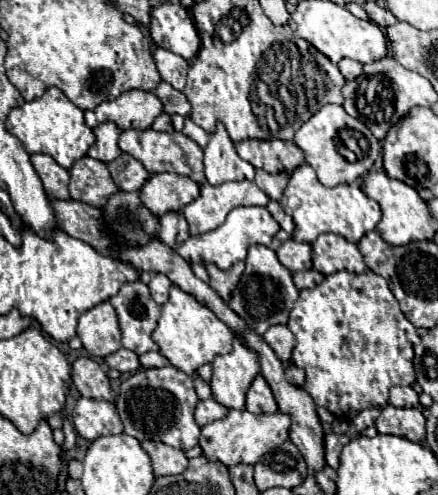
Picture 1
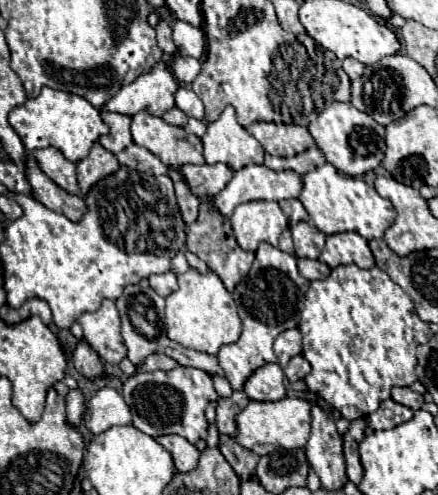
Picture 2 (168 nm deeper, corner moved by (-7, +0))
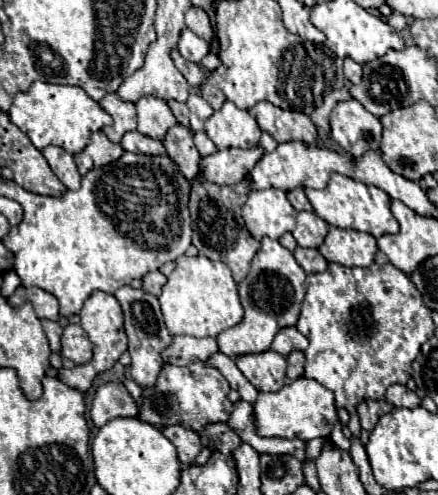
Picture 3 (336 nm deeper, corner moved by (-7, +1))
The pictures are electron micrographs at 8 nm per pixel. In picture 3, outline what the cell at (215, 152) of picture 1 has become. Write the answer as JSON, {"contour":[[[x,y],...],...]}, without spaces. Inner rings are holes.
{"contour":[[[225,102],[205,124],[207,136],[217,144],[217,148],[251,148],[259,144],[261,128],[255,118],[237,108],[233,102]]]}

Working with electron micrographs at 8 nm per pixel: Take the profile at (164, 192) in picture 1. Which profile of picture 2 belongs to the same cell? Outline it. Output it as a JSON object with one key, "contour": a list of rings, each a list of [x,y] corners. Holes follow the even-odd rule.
{"contour":[[[207,163],[205,165],[183,165],[181,177],[185,179],[193,195],[197,195],[199,199],[211,199],[231,181],[233,171],[223,163],[217,163],[215,167]]]}

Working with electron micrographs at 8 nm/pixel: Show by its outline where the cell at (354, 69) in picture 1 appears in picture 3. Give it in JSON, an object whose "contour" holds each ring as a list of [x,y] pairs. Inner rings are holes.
{"contour":[[[345,58],[343,72],[345,72],[345,78],[347,78],[351,84],[359,84],[359,82],[361,82],[361,66],[359,66],[357,62],[353,62],[351,58]]]}

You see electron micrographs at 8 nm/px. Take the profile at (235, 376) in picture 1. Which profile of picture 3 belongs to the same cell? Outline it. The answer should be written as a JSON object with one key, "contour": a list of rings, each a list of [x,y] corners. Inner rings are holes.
{"contour":[[[265,236],[261,240],[259,252],[251,262],[247,278],[239,284],[239,296],[245,308],[245,316],[237,326],[231,326],[217,336],[219,350],[229,358],[269,350],[275,334],[285,326],[295,326],[299,320],[301,302],[305,298],[305,276],[305,270],[295,262],[293,254],[277,240]]]}

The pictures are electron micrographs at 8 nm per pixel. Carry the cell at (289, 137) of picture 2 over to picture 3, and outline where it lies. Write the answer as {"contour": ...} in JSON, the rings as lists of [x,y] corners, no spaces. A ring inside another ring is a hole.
{"contour":[[[257,102],[253,108],[253,116],[261,130],[269,132],[277,142],[307,142],[313,144],[317,140],[317,128],[309,114],[283,110],[273,106],[271,102]]]}

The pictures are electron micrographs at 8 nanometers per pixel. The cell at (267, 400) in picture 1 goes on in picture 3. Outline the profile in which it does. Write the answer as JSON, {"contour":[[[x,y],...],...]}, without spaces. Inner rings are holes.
{"contour":[[[275,350],[241,354],[235,358],[235,364],[259,392],[275,392],[285,384],[287,360]]]}

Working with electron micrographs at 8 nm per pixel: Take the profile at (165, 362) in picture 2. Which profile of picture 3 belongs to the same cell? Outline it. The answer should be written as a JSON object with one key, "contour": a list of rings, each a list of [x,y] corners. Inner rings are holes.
{"contour":[[[173,336],[173,342],[163,350],[163,360],[175,366],[189,366],[197,360],[207,360],[211,354],[219,352],[217,340],[211,336]]]}

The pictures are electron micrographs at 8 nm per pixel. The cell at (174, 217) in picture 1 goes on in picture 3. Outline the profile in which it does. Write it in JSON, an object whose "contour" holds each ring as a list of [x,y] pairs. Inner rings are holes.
{"contour":[[[175,124],[173,128],[167,130],[163,146],[167,154],[171,154],[171,158],[177,162],[179,170],[183,170],[183,176],[187,180],[193,180],[195,174],[199,172],[199,162],[201,162],[201,156],[193,142],[193,132],[183,124]]]}

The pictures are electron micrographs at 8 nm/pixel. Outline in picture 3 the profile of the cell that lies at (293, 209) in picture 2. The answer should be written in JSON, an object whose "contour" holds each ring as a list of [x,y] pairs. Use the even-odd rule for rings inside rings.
{"contour":[[[303,188],[289,190],[287,196],[289,196],[289,202],[291,202],[291,206],[293,206],[295,210],[313,210],[311,204],[309,204],[309,200],[307,200],[307,196],[305,196],[305,190],[303,190]]]}

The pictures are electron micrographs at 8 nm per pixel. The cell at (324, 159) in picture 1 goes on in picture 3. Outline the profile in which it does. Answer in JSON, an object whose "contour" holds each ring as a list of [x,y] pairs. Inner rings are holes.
{"contour":[[[359,100],[339,102],[329,116],[329,124],[333,140],[347,154],[359,158],[367,150],[379,150],[381,122]]]}

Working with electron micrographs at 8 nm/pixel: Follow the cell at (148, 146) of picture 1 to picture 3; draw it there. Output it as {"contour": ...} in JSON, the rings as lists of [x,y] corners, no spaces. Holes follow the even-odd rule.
{"contour":[[[143,96],[137,102],[137,122],[139,122],[137,130],[141,134],[163,140],[167,130],[175,126],[177,120],[165,100],[155,98],[155,96]]]}

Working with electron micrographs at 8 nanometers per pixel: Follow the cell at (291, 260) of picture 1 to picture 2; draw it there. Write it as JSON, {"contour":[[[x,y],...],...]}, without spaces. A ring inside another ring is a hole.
{"contour":[[[299,221],[293,231],[293,243],[295,243],[295,257],[305,259],[317,259],[321,255],[321,249],[325,247],[325,235],[307,225],[305,221]]]}

